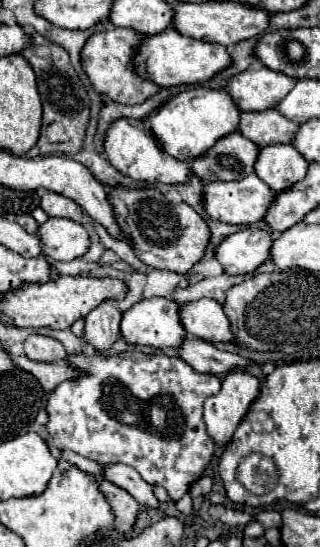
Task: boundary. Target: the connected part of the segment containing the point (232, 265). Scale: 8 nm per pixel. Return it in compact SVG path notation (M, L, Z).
M246 227L216 247L216 259L228 275L254 273L256 267L270 259L270 243L274 243L270 233L258 227Z

